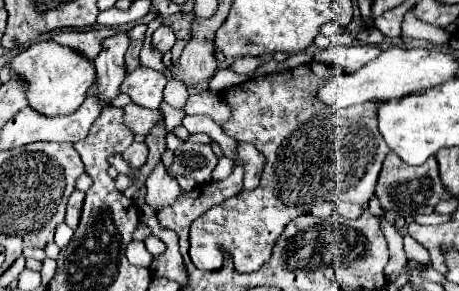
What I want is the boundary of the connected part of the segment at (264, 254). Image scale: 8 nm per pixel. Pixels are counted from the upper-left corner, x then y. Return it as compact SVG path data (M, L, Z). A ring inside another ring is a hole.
M311 62L279 74L251 78L243 84L223 90L223 100L231 108L231 118L223 124L223 130L235 140L255 144L255 148L261 150L267 158L267 164L261 176L261 184L255 190L243 190L221 206L207 210L193 222L189 233L189 255L197 268L219 270L223 266L223 252L229 252L237 272L257 272L271 258L271 250L283 234L285 226L297 216L305 214L305 206L323 200L341 200L353 204L365 204L371 200L375 178L379 176L383 158L389 154L387 144L377 130L375 106L379 106L379 102L367 102L343 110L337 110L335 106L323 106L321 102L311 102L311 90L315 90L323 78L331 78L331 74L333 70L329 66Z

